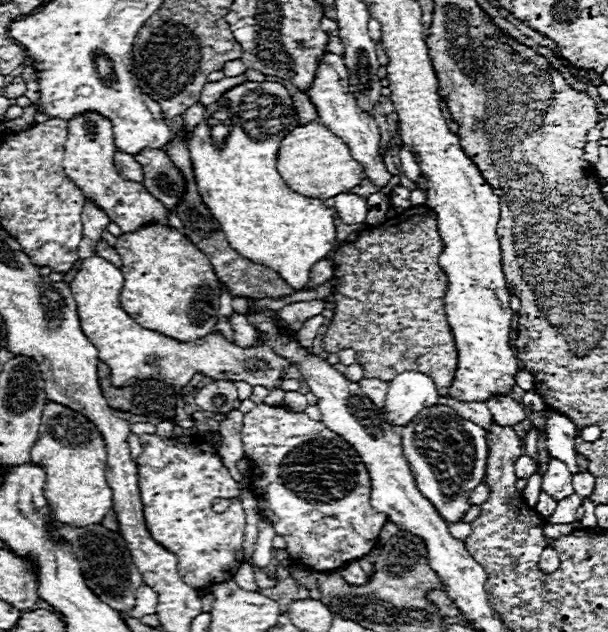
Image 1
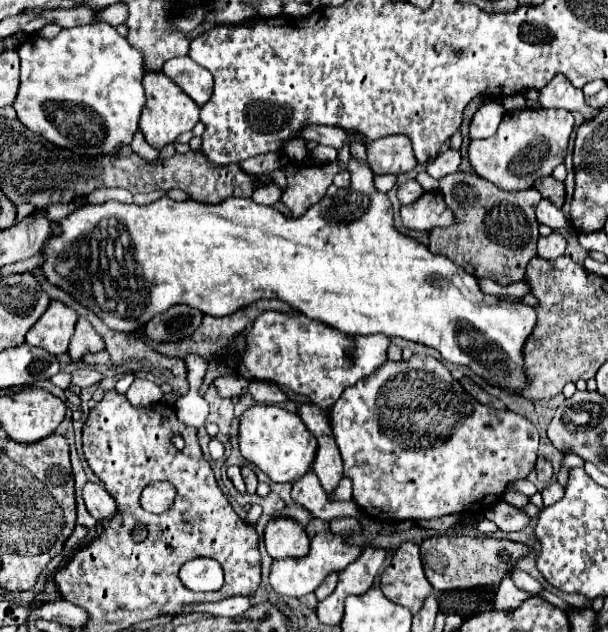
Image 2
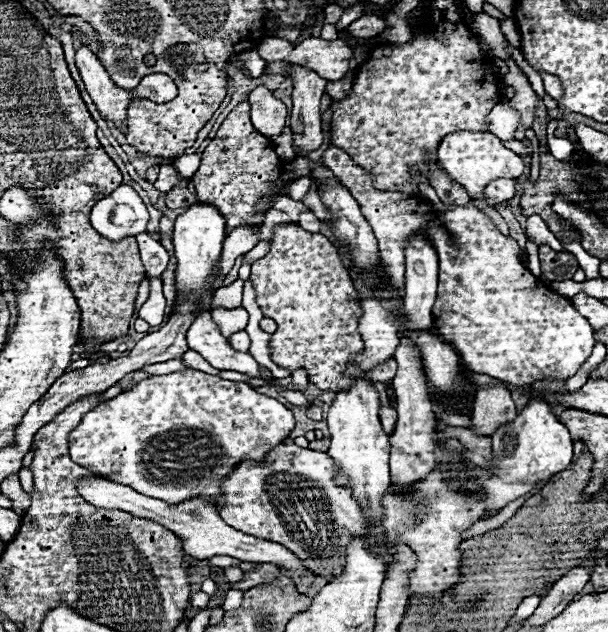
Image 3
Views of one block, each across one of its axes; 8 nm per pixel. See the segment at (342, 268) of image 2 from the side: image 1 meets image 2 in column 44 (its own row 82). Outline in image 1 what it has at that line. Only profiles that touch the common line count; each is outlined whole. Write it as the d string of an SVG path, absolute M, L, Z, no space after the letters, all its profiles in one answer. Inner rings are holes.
M238 84L206 108L204 120L196 126L188 150L198 192L210 214L222 226L228 244L240 256L276 270L292 288L302 290L308 282L310 268L336 246L336 228L332 210L322 200L296 194L276 170L280 140L296 124L298 114L292 96L282 84ZM256 90L280 100L240 100ZM212 118L230 128L228 136L218 144L212 138Z

